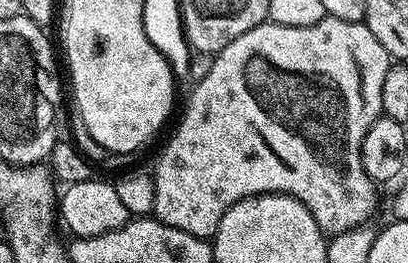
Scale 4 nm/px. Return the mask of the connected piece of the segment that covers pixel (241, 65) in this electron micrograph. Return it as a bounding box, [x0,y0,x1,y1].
[152,17,392,239]

